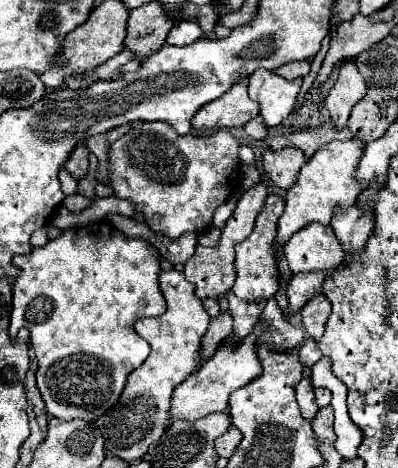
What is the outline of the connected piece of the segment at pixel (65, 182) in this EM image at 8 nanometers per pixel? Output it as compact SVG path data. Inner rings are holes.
M66 169L60 171L60 183L62 183L62 191L64 191L64 195L74 195L74 193L76 193L78 181L72 179L72 177L68 177L68 171L66 171Z

